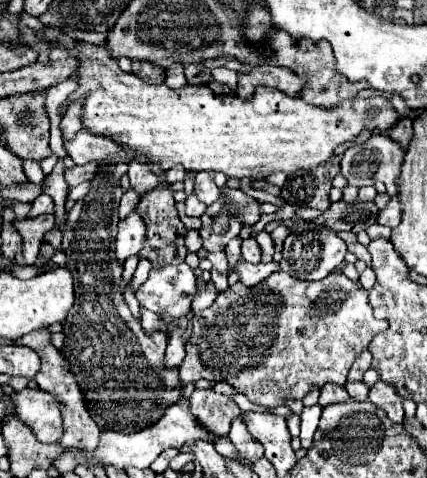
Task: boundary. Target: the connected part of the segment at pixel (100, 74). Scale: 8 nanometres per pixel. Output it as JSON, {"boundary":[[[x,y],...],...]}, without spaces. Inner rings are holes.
{"boundary":[[[42,29],[36,37],[66,47],[70,57],[80,63],[76,69],[78,89],[60,105],[60,115],[66,113],[68,105],[80,103],[84,129],[144,151],[164,171],[182,165],[186,171],[220,171],[232,179],[250,177],[252,173],[310,171],[332,159],[334,149],[352,141],[360,131],[380,129],[386,133],[398,119],[384,97],[346,99],[346,103],[326,109],[270,89],[260,89],[252,99],[242,101],[234,95],[218,97],[206,85],[184,85],[180,89],[170,89],[166,83],[150,85],[132,73],[124,73],[110,59],[106,47],[74,41],[58,29]]]}

